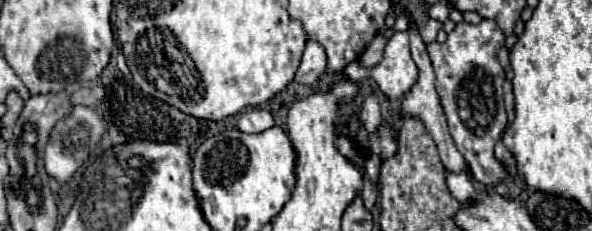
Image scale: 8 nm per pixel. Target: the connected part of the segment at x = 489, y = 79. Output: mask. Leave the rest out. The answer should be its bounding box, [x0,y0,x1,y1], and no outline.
[427,20,507,186]

